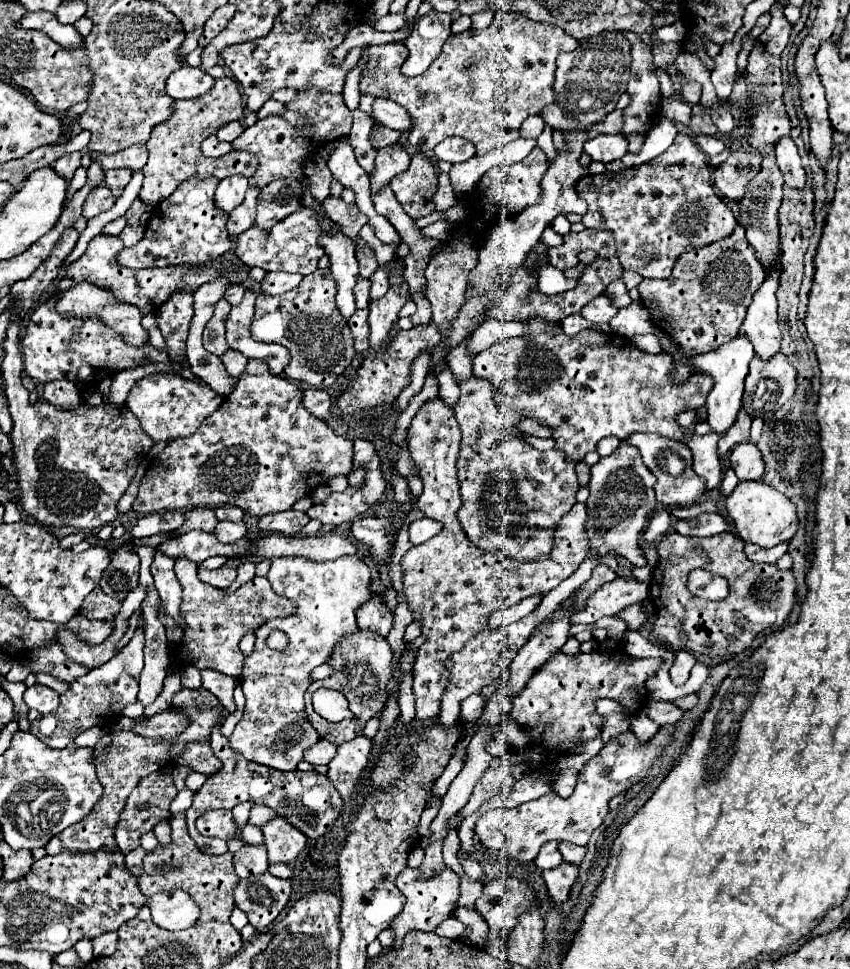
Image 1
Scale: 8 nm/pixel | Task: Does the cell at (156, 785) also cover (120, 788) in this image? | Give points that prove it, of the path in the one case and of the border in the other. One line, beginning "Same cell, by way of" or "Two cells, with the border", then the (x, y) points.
Two cells, with the border (120, 816), (126, 807), (128, 796), (140, 783), (140, 780), (143, 780), (143, 777), (151, 776), (154, 772), (160, 771)

